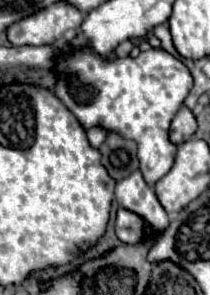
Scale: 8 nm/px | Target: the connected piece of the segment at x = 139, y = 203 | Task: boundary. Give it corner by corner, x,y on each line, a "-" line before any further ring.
134,171
130,177
116,183
116,201
144,217
144,221
152,225
154,233
162,233
168,227
168,215
156,199
154,189
146,185
140,171

